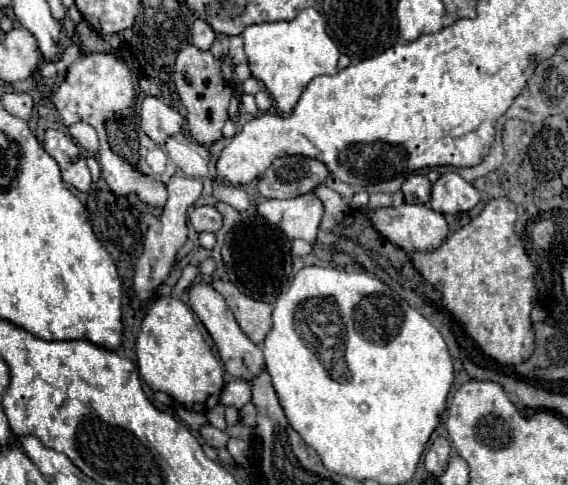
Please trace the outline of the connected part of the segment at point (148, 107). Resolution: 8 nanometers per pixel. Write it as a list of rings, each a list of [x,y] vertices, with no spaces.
[[[146,95],[140,107],[140,129],[158,145],[164,145],[164,139],[182,131],[184,119],[172,107],[168,107],[158,97]]]

